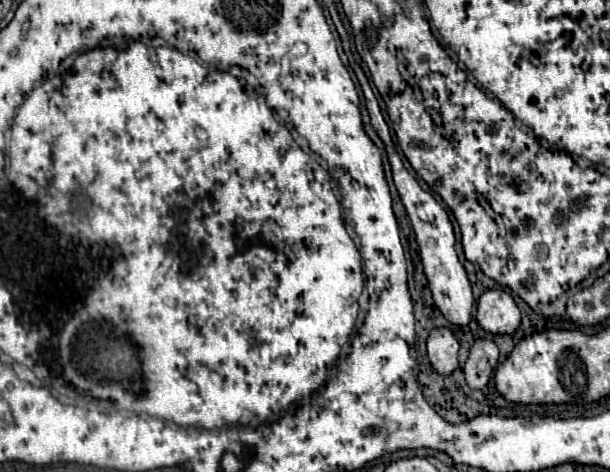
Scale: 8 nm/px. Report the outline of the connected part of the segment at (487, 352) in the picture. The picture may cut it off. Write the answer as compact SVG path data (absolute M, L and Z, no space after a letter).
M480 339L474 343L470 357L464 365L466 383L470 389L484 389L498 365L498 347L490 339Z

